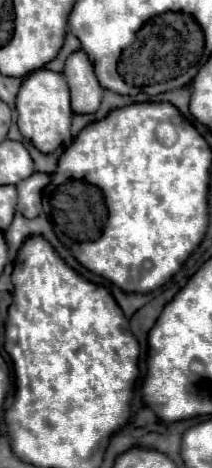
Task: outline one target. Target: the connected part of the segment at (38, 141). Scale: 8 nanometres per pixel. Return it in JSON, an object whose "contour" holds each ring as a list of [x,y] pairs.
{"contour":[[[39,69],[27,75],[17,93],[17,125],[21,135],[31,141],[41,153],[53,153],[59,147],[71,143],[71,105],[67,81],[61,73]]]}

